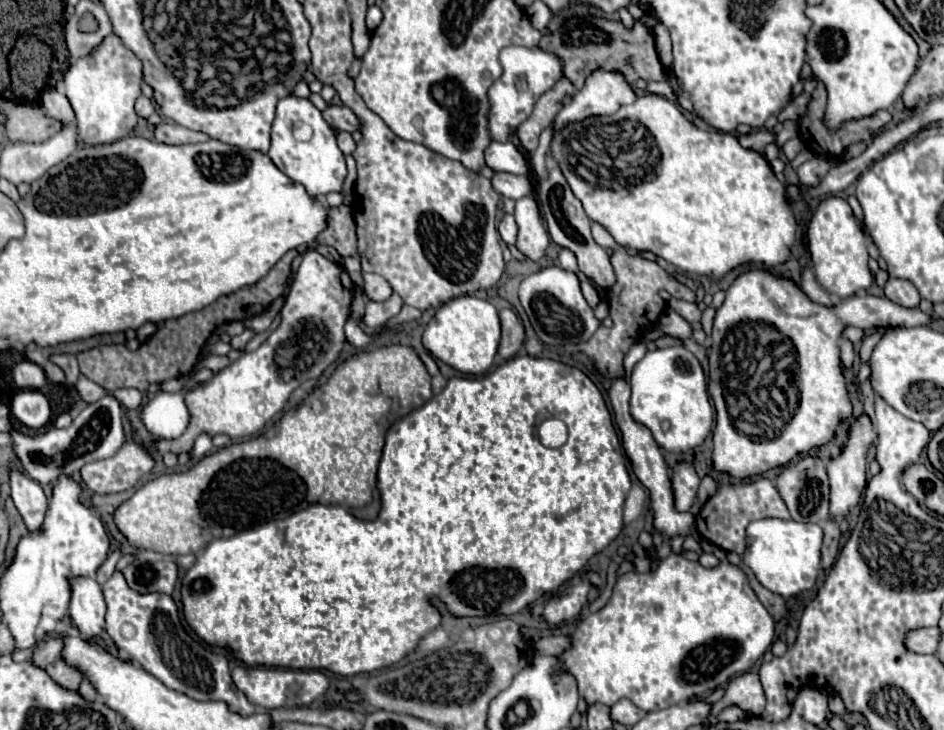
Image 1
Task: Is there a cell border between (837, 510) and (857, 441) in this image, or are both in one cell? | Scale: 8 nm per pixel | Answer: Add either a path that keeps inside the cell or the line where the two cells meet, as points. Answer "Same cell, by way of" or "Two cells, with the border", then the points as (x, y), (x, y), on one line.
Same cell, by way of (845, 493)

